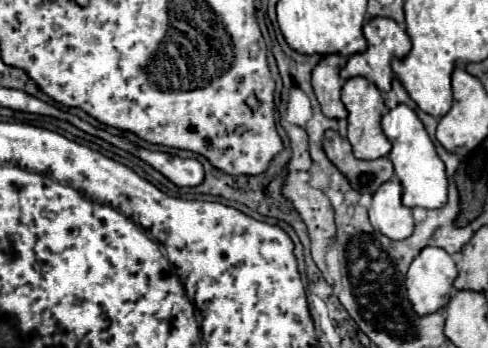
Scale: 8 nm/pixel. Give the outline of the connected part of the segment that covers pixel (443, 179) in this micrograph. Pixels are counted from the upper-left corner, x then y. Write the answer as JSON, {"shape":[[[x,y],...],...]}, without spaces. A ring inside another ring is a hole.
{"shape":[[[399,104],[397,108],[389,110],[383,120],[383,134],[387,136],[387,140],[391,142],[391,152],[389,158],[395,166],[395,176],[399,178],[401,186],[403,186],[403,204],[413,208],[413,206],[421,206],[427,210],[433,208],[443,208],[447,202],[447,176],[445,176],[445,164],[441,162],[441,158],[435,152],[435,146],[423,126],[423,122],[417,118],[417,114],[407,108],[405,104]]]}

